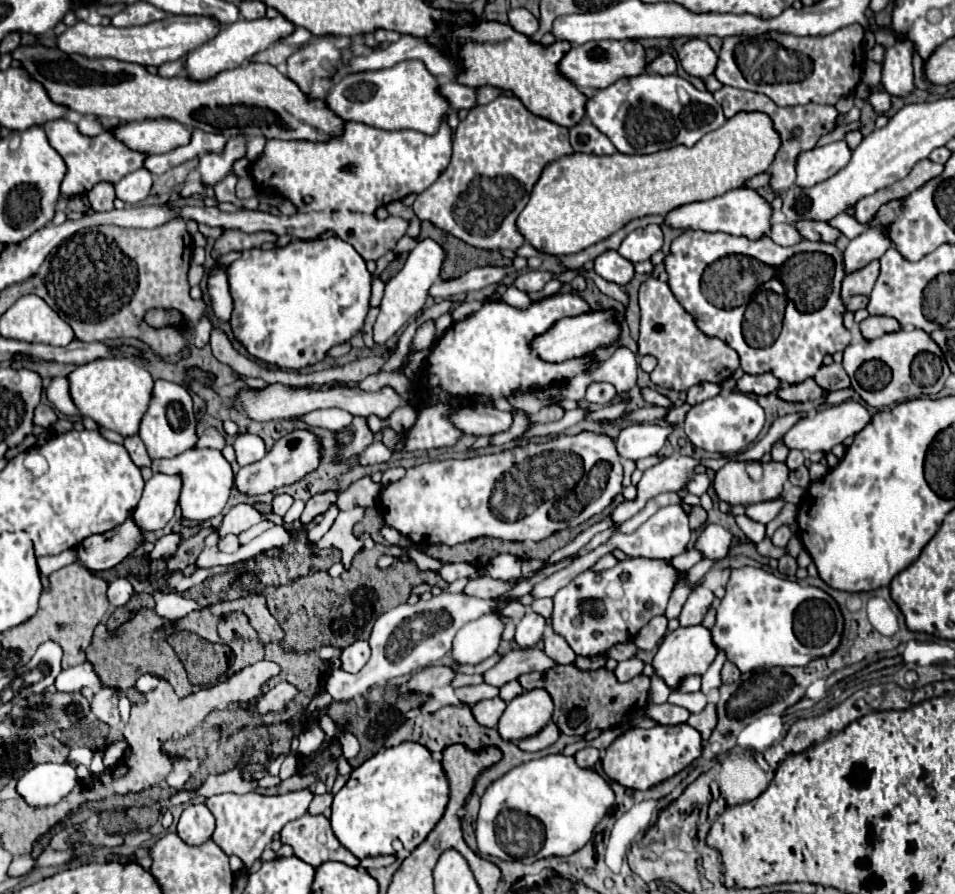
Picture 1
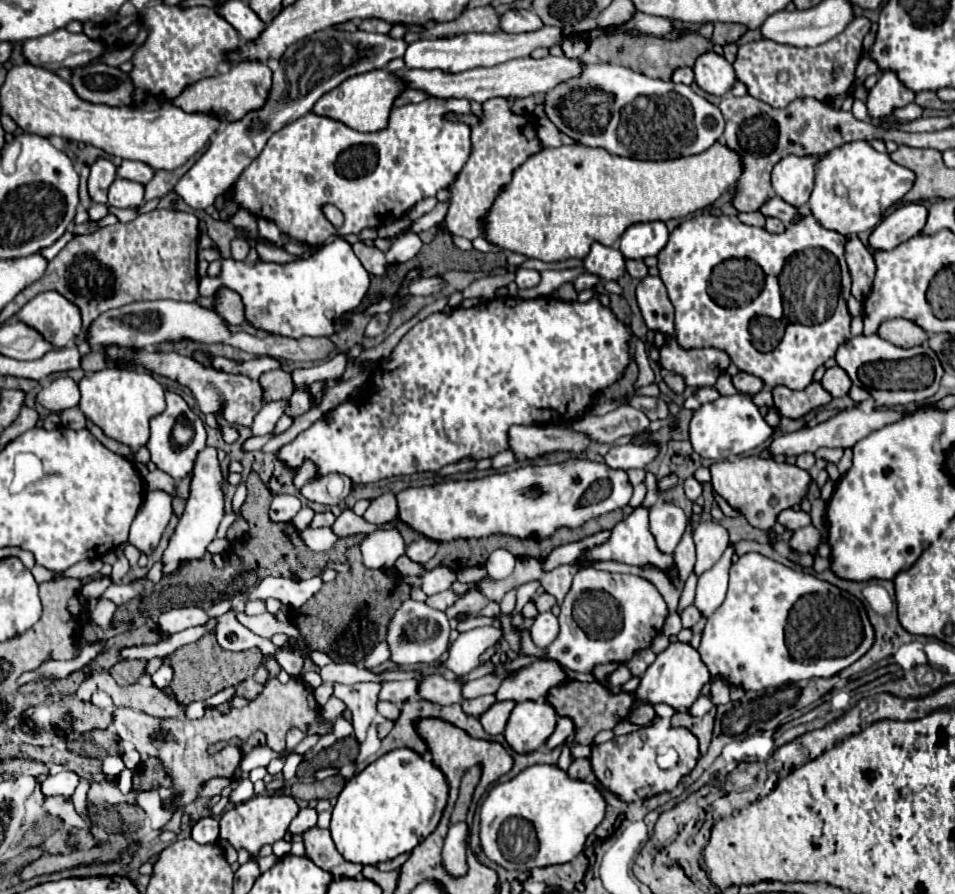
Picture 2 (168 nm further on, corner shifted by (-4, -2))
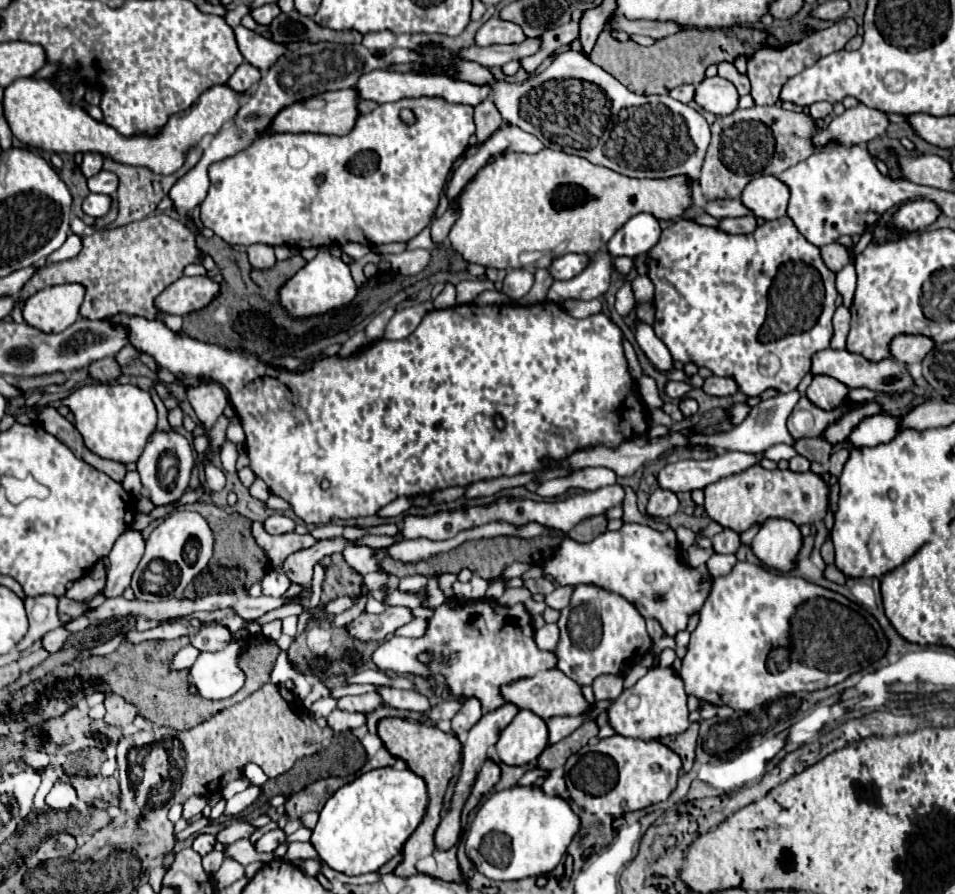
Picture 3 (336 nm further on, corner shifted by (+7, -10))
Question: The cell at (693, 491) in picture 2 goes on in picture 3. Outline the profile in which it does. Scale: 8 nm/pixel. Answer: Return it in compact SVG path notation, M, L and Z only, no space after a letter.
M655 490L647 502L649 518L667 518L679 510L679 500L667 490Z

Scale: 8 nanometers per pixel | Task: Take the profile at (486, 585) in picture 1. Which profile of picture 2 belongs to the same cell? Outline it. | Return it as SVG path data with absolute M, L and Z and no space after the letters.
M444 590L444 592L440 592L440 594L430 596L430 598L426 600L426 604L432 606L432 608L438 608L438 610L446 610L446 608L452 606L454 602L458 602L458 598L462 598L462 596L456 594L454 590Z

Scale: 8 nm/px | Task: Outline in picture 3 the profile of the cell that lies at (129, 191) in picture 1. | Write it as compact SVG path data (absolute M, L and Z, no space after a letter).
M89 194L85 200L83 200L83 212L87 216L93 216L93 218L103 218L109 208L111 208L111 196L105 196L105 194Z

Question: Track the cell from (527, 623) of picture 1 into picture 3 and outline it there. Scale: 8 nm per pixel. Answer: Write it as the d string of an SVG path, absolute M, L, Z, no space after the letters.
M545 624L543 628L535 630L535 642L541 650L555 650L559 642L559 628L557 624Z

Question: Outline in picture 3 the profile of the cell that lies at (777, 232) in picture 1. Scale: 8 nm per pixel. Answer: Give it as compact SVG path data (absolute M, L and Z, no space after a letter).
M751 214L747 216L739 216L739 218L721 218L719 224L715 226L727 234L749 234L757 228L755 218Z

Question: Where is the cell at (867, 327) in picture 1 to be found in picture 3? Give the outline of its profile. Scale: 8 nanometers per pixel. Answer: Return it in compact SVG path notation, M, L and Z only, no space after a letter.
M897 336L891 342L891 354L897 362L905 362L905 364L915 364L921 362L929 350L935 346L935 342L927 336Z

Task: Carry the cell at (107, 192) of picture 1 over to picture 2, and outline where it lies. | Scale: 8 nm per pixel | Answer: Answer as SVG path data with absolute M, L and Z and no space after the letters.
M96 160L90 166L88 192L92 202L108 204L108 188L116 180L116 166L110 160Z

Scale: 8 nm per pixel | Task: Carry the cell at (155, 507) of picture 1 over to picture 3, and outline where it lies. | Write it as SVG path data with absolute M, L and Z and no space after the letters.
M127 530L115 542L111 554L107 556L109 570L107 570L107 580L105 580L105 588L103 588L105 598L123 596L137 564L143 558L143 552L145 552L145 540L141 538L141 532L137 532L137 530Z

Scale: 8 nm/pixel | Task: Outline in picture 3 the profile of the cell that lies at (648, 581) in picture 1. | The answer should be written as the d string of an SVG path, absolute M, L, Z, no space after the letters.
M575 586L571 604L561 610L561 618L557 626L561 630L561 640L555 648L555 654L559 658L557 668L563 674L567 674L571 680L575 680L579 686L591 686L593 680L601 674L623 674L651 650L651 638L647 634L645 620L635 610L635 606L627 602L623 596L595 586Z

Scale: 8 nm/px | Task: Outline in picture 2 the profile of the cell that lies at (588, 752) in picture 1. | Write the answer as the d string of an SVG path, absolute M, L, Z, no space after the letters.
M576 758L572 762L572 766L568 768L568 774L576 780L584 780L584 782L596 782L592 766L590 766L590 758Z

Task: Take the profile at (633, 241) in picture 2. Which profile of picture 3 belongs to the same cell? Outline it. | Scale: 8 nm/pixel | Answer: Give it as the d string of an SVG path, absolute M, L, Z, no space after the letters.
M637 214L621 226L609 240L607 250L613 256L639 256L647 254L661 236L659 220L653 214Z

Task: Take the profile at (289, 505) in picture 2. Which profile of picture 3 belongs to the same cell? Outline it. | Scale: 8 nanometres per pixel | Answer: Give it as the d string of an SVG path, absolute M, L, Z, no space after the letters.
M273 514L265 520L265 530L269 534L287 534L287 532L293 532L295 530L295 522L287 516L281 516L281 514Z

